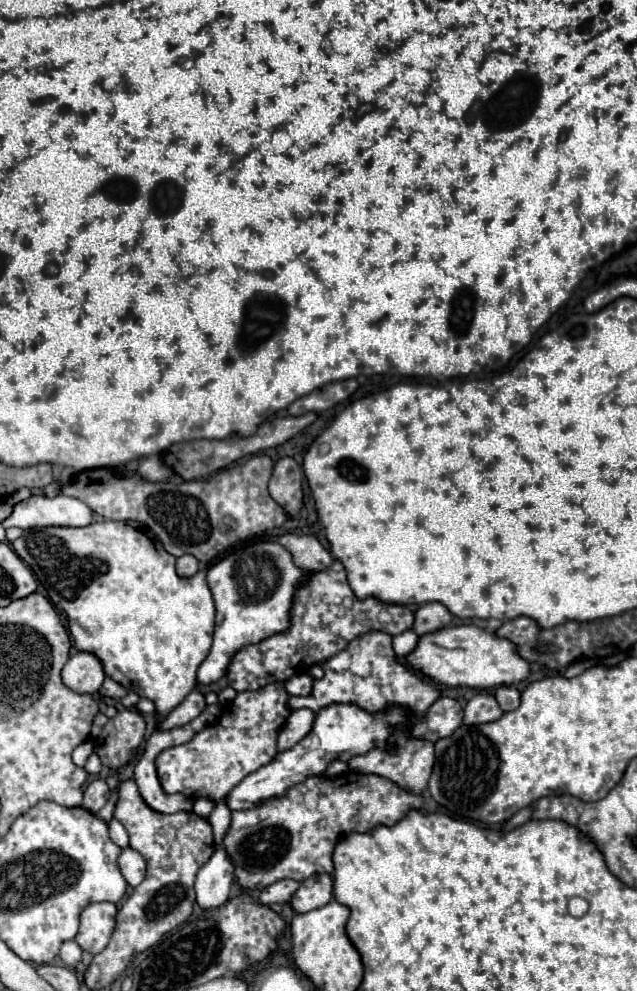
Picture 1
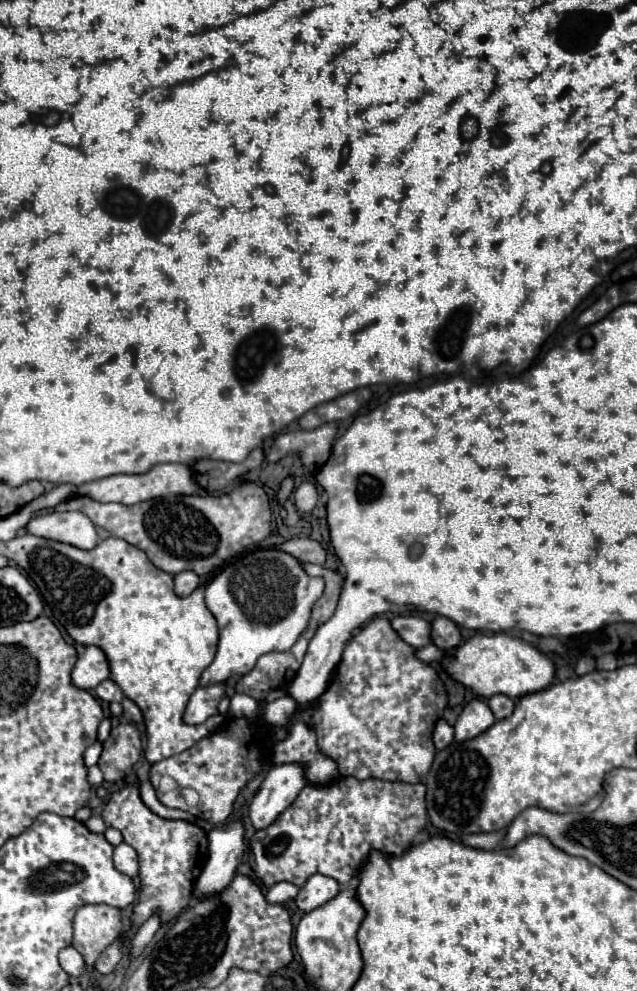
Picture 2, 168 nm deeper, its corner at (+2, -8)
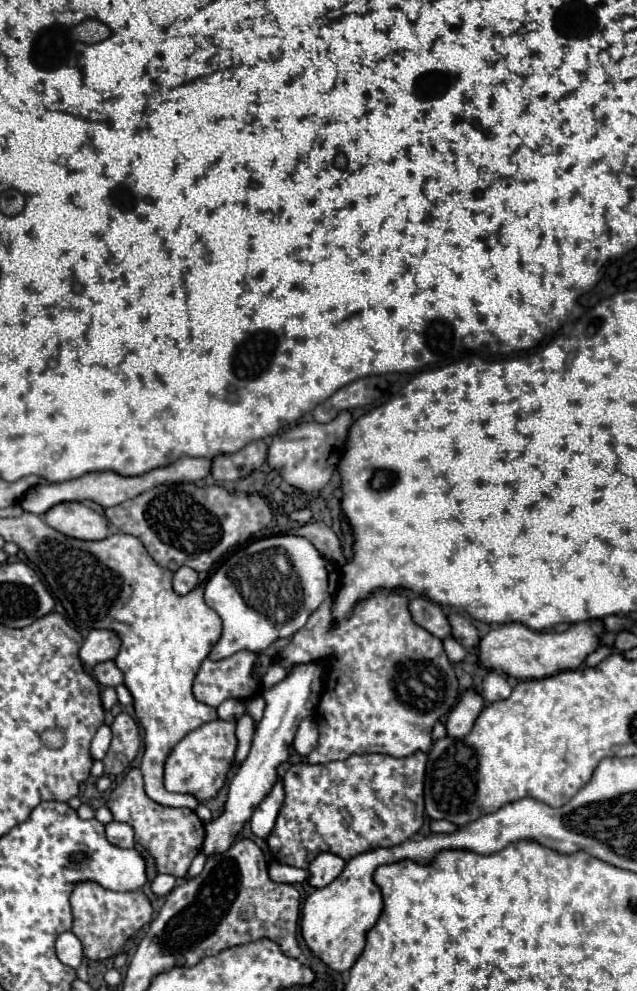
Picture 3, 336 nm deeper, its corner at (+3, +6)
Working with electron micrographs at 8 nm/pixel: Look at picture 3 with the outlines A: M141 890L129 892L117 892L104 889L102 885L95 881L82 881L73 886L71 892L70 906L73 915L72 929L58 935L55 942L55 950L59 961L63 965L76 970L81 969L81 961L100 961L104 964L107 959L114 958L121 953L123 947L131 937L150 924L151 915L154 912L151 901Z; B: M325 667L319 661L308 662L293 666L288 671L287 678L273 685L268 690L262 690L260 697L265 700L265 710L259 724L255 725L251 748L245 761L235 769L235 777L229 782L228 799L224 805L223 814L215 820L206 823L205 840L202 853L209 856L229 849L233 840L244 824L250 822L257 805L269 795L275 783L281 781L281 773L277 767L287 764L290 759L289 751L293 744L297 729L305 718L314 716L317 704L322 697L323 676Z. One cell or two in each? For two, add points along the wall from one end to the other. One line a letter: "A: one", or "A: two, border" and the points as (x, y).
A: two, border (71, 930), (80, 942), (85, 960)
B: one

